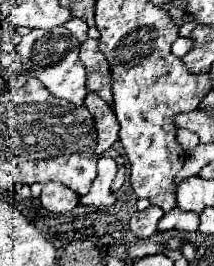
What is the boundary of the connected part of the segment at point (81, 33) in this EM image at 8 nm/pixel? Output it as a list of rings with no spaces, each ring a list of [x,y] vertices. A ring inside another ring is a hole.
[[[73,17],[73,19],[69,19],[67,23],[65,23],[65,27],[71,31],[71,35],[75,35],[79,41],[85,41],[87,39],[87,23],[83,21],[83,19],[77,19],[77,17]]]

